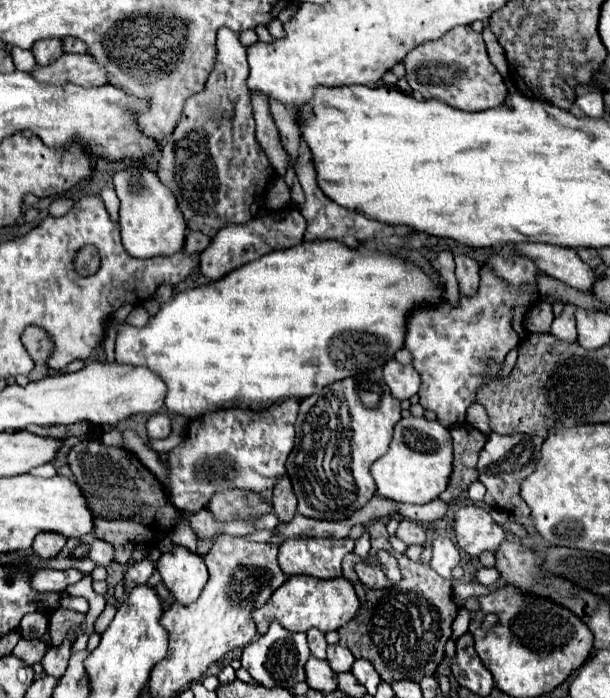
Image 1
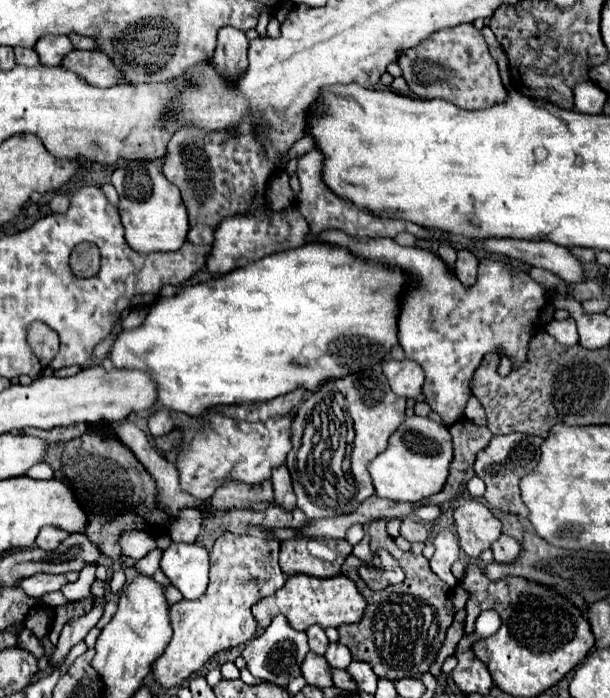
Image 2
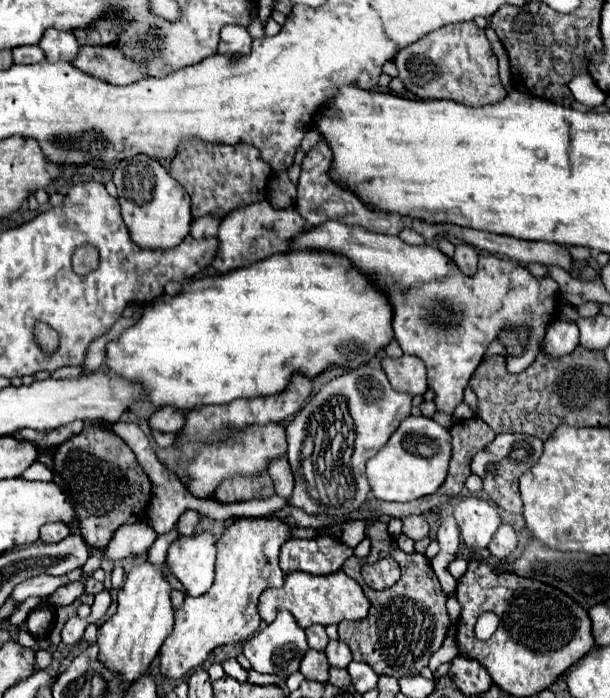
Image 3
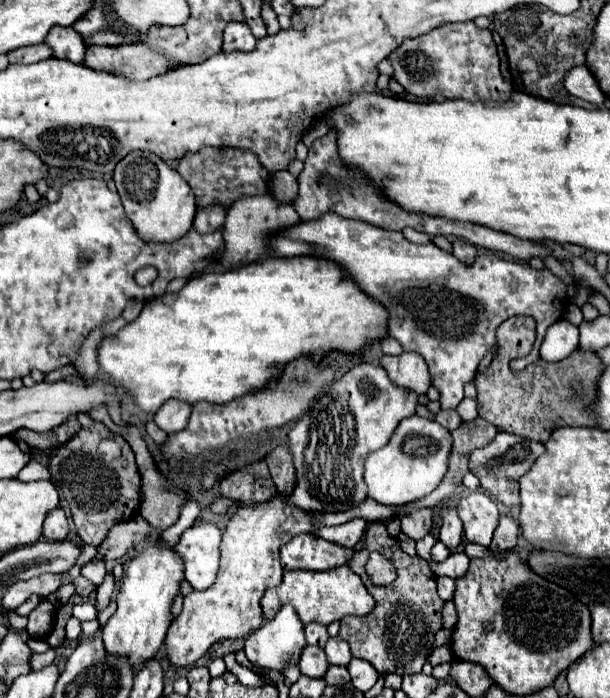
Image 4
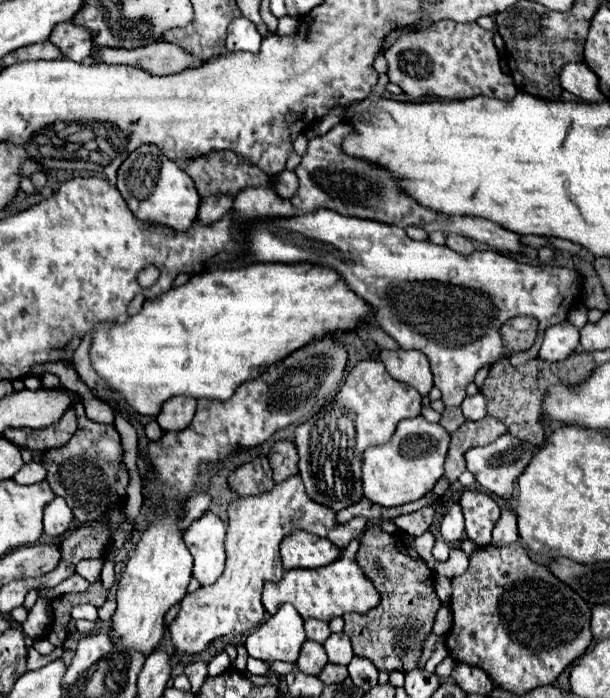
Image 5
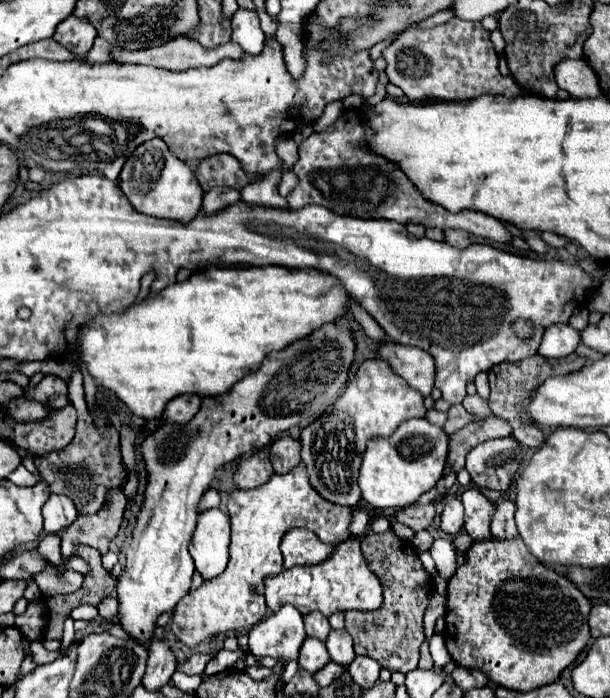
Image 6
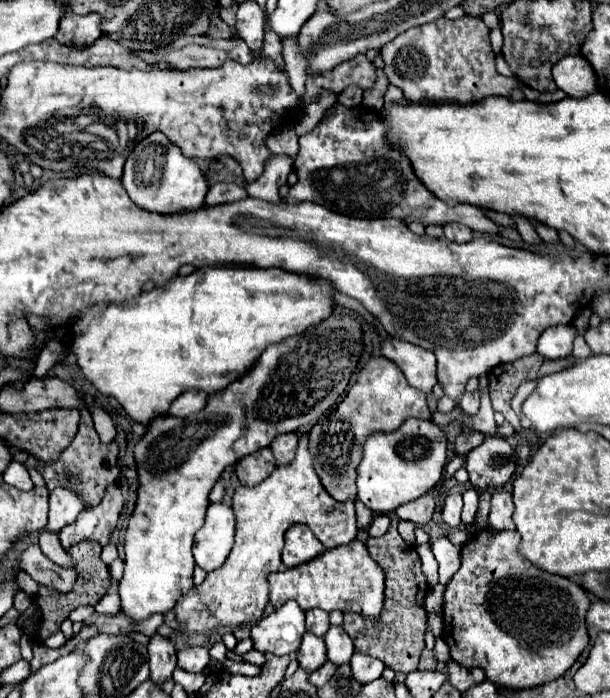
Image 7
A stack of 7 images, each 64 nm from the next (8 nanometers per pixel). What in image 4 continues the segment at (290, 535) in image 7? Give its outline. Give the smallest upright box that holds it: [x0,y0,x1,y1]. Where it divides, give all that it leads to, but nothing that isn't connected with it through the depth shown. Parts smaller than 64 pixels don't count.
[280,534,354,572]

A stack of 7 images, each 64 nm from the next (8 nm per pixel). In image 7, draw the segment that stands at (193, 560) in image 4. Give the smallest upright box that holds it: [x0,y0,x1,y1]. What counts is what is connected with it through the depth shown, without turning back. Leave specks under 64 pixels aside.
[192,504,236,572]

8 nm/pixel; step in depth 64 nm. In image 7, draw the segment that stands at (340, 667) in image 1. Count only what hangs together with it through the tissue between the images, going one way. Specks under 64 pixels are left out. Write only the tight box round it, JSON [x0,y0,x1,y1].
[324,626,354,666]

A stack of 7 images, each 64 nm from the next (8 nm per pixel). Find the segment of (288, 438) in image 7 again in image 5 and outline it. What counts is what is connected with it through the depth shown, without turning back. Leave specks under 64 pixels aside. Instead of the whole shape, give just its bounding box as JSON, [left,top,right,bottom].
[268,442,298,482]

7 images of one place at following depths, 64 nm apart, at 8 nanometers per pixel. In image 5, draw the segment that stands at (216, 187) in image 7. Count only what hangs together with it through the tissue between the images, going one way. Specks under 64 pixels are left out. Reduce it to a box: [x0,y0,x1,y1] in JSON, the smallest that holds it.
[198,196,232,224]

